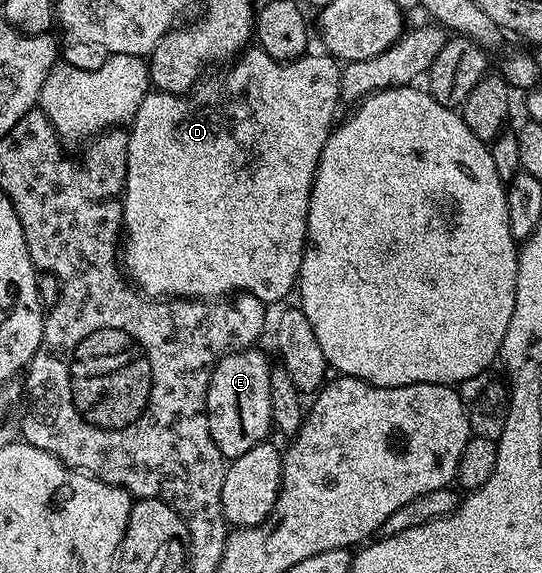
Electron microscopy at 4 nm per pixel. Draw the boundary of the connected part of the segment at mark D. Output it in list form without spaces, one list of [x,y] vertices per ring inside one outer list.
[[[257,47],[247,48],[238,54],[233,62],[225,67],[219,68],[219,73],[211,72],[209,75],[203,76],[198,84],[190,90],[188,95],[179,95],[176,93],[159,93],[151,91],[147,93],[145,99],[140,103],[140,107],[136,111],[133,121],[128,126],[128,136],[126,139],[126,154],[128,155],[128,167],[126,168],[126,186],[122,192],[122,227],[124,230],[124,248],[120,253],[120,261],[124,266],[124,273],[132,282],[135,289],[139,293],[151,299],[226,299],[231,295],[239,293],[251,293],[267,303],[280,303],[295,288],[298,272],[300,271],[300,263],[302,262],[302,252],[306,249],[306,228],[308,227],[308,207],[310,206],[310,196],[312,195],[312,187],[314,186],[314,176],[318,170],[320,163],[320,155],[324,151],[324,143],[329,139],[332,130],[335,128],[336,120],[334,116],[338,113],[338,105],[340,106],[340,98],[342,95],[342,71],[339,62],[325,52],[311,52],[304,57],[298,57],[294,61],[277,61],[272,59],[272,55],[268,55],[262,49]]]

